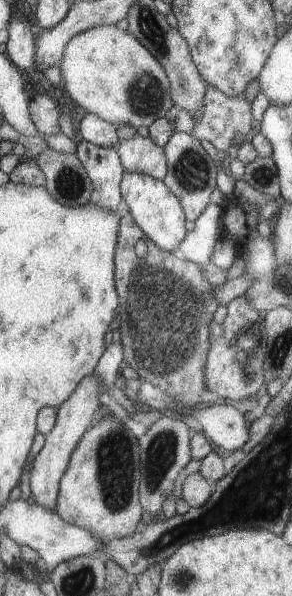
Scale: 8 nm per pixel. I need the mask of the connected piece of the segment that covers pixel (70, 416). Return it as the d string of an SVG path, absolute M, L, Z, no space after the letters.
M95 371L78 385L77 391L60 407L54 427L45 437L45 444L33 461L31 469L31 493L35 503L45 509L57 512L61 491L61 480L65 477L72 455L81 443L83 436L98 421L98 415L107 399L107 383Z

